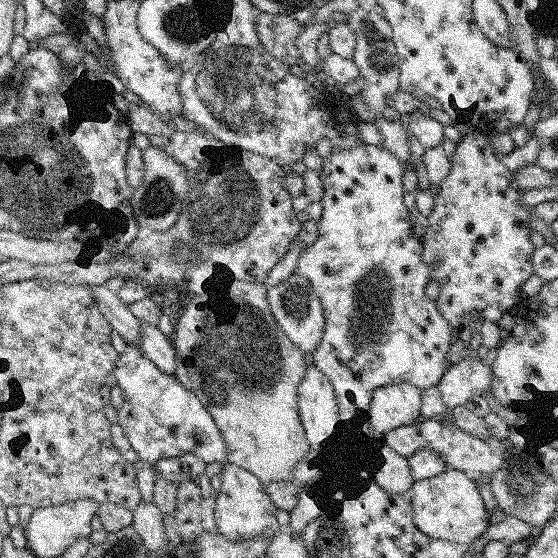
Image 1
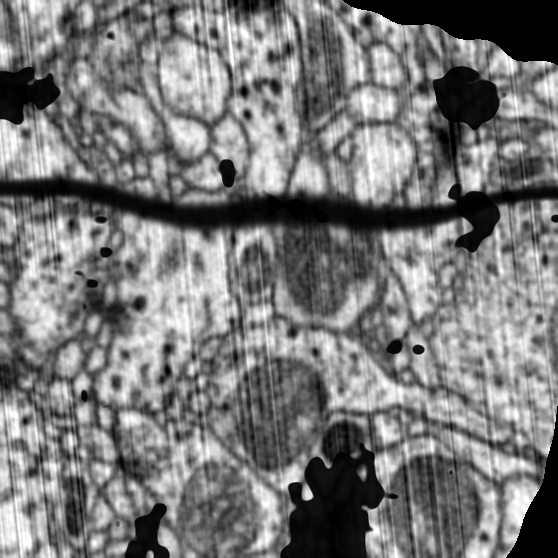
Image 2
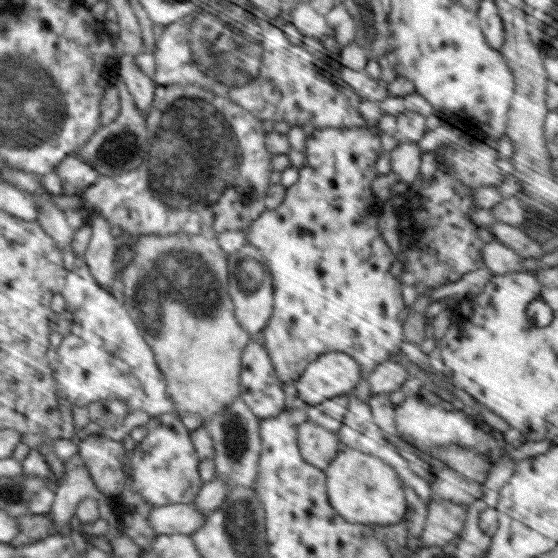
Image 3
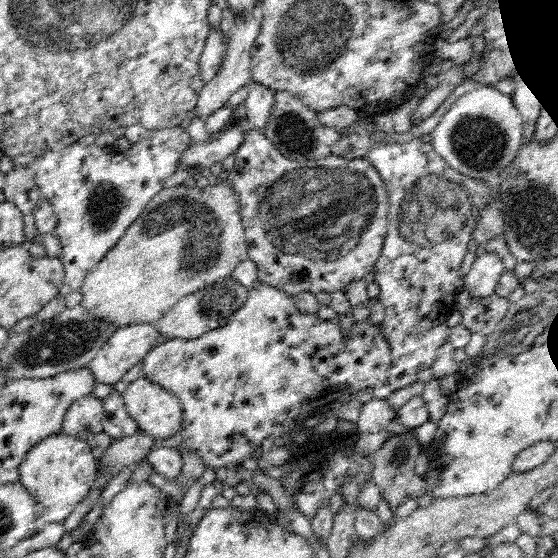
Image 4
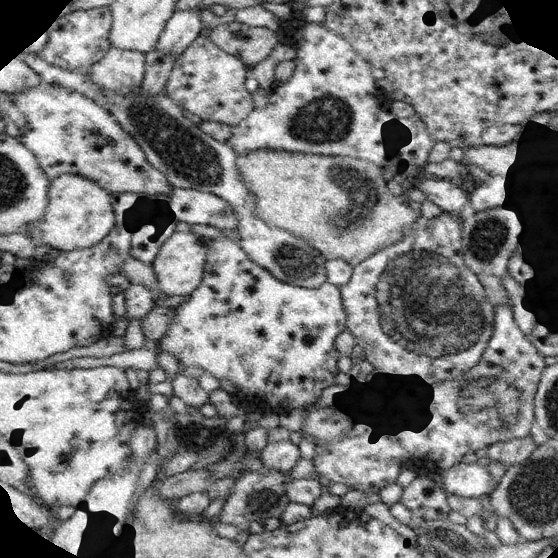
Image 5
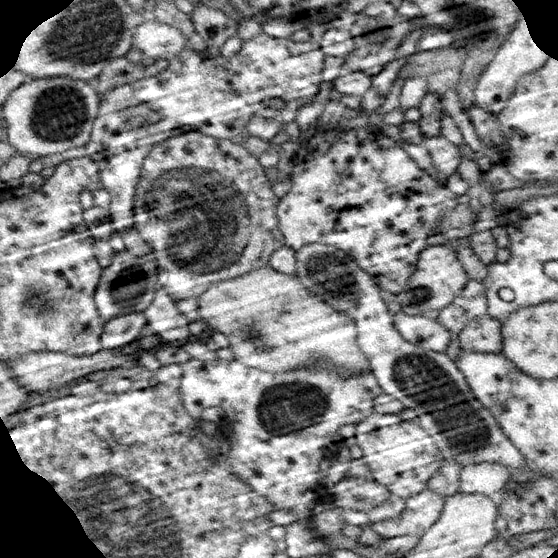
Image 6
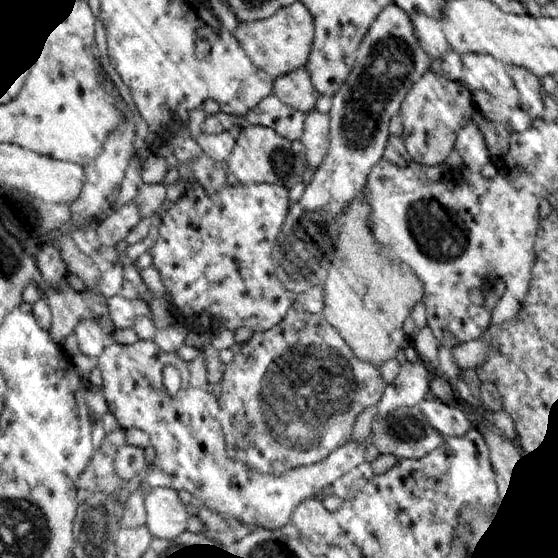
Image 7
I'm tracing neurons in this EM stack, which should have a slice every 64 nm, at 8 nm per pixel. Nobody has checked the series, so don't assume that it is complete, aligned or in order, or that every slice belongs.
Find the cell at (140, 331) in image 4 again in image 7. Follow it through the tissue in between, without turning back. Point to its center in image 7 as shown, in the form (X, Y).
(315, 136)

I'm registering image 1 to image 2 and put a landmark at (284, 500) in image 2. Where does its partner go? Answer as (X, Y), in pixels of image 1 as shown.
(182, 128)

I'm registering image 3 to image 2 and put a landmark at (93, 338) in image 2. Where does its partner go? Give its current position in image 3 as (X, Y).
(392, 180)

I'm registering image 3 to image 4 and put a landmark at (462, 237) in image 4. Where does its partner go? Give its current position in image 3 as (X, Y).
(262, 27)

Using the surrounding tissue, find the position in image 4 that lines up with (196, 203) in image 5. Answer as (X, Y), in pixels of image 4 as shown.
(110, 358)

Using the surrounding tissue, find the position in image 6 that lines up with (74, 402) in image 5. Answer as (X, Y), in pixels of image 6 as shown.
(556, 144)

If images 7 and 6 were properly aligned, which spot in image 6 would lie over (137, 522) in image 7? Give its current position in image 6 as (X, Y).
(155, 11)

